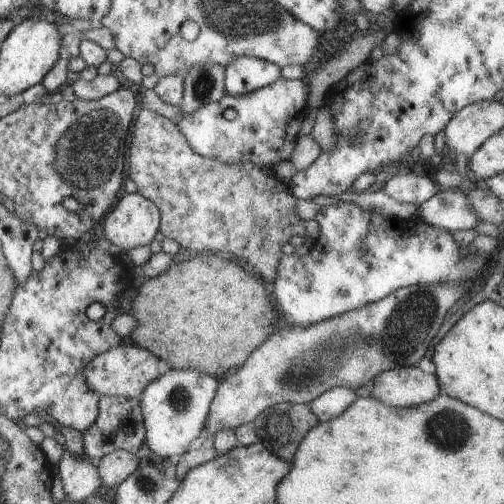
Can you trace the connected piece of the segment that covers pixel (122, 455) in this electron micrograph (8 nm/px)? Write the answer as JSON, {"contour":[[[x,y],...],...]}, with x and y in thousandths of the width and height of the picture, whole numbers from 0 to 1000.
{"contour":[[[234,891],[198,911],[192,935],[204,964],[226,968],[246,956],[274,929],[268,899]]]}

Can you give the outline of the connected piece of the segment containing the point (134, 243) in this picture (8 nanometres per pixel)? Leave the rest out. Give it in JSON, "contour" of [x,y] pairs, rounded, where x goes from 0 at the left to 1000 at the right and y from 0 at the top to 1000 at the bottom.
{"contour":[[[272,381],[252,383],[228,403],[222,421],[202,437],[208,472],[222,480],[224,496],[298,486],[319,438],[313,411]]]}

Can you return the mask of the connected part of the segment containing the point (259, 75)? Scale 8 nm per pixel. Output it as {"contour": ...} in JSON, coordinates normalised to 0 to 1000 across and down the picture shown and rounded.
{"contour":[[[494,111],[460,121],[444,139],[446,183],[464,190],[532,171],[558,153],[550,127]]]}

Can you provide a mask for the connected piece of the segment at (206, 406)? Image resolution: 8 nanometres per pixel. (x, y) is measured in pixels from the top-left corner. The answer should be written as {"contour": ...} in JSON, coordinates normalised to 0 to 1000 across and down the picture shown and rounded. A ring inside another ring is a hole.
{"contour":[[[335,732],[308,750],[274,790],[290,853],[288,873],[317,911],[351,911],[373,893],[373,881],[403,863],[435,752],[381,732]]]}

